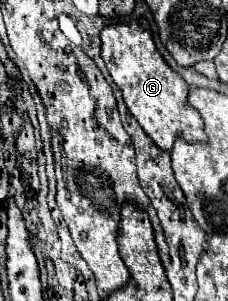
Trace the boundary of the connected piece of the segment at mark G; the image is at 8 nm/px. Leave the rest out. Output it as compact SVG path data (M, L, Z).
M145 21L115 23L103 27L101 57L115 85L121 89L131 115L139 121L143 131L153 139L153 143L161 151L171 151L177 137L183 137L187 143L207 139L199 111L187 101L189 89L185 79L163 61Z

